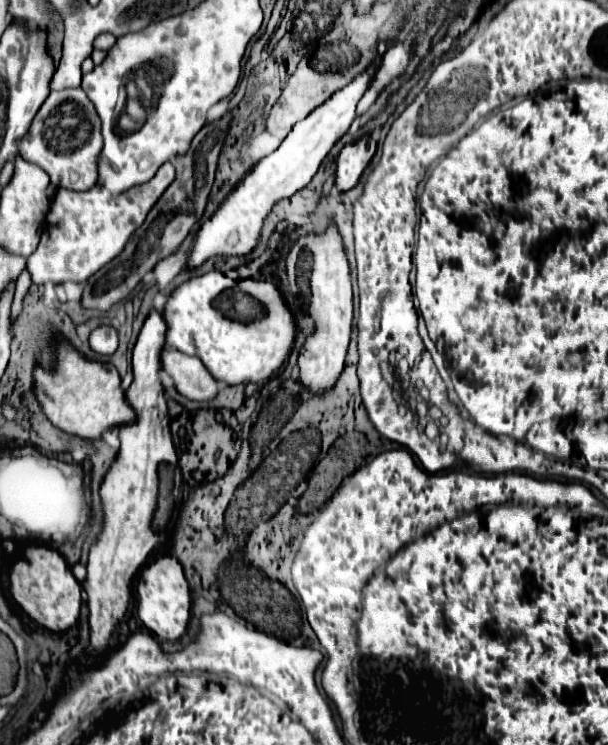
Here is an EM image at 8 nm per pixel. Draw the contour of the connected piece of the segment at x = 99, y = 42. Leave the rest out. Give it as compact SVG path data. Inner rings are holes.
M103 32L99 34L95 40L93 40L93 48L101 48L101 50L109 50L113 44L115 44L115 36L109 34L109 32Z

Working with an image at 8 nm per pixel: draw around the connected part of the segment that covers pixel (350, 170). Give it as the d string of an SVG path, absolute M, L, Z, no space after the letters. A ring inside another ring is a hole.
M363 136L347 146L343 146L339 158L337 158L337 188L341 192L353 188L359 180L359 176L363 174L363 170L367 168L369 160L375 154L375 140L371 136Z

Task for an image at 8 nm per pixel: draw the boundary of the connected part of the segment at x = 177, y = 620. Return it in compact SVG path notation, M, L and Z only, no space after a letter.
M161 556L153 564L149 564L135 582L135 606L141 622L163 640L177 640L187 630L191 596L189 586L183 576L183 568L177 558Z

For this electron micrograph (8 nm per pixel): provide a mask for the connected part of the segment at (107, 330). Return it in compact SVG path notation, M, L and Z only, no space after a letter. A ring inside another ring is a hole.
M109 324L97 326L97 328L91 332L91 336L89 336L91 348L93 348L95 352L99 352L99 354L113 354L113 352L117 350L117 342L119 342L117 330L115 330L113 326L109 326Z

